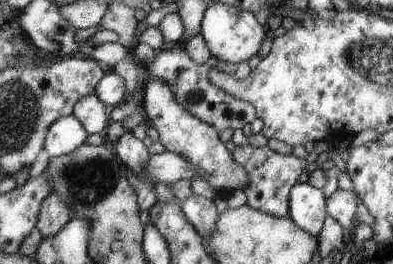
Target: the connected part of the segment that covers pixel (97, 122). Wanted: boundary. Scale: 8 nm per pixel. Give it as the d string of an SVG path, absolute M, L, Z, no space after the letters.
M88 95L79 99L74 107L74 116L83 124L88 134L101 134L111 123L110 107L98 95Z

